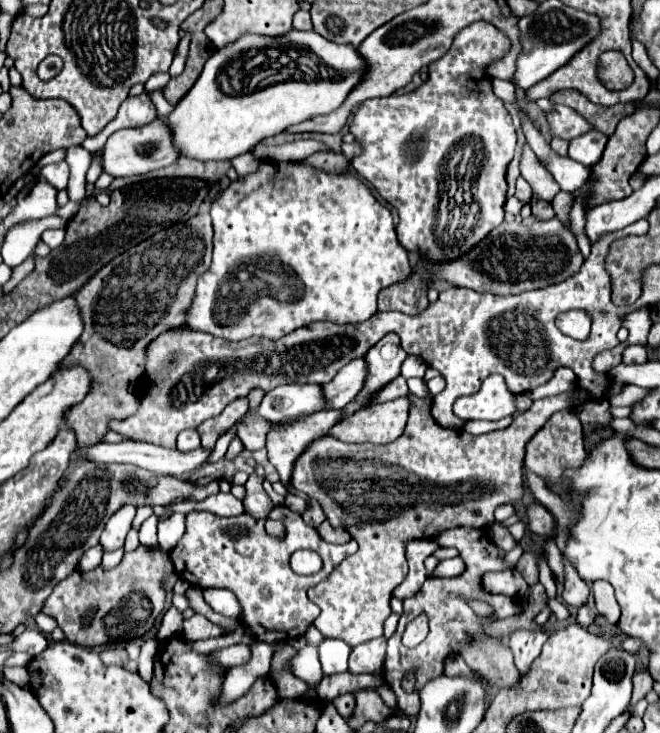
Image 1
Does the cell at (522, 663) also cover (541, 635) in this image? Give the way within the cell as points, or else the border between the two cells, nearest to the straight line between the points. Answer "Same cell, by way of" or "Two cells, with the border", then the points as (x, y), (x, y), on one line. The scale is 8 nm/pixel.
Same cell, by way of (533, 650)

